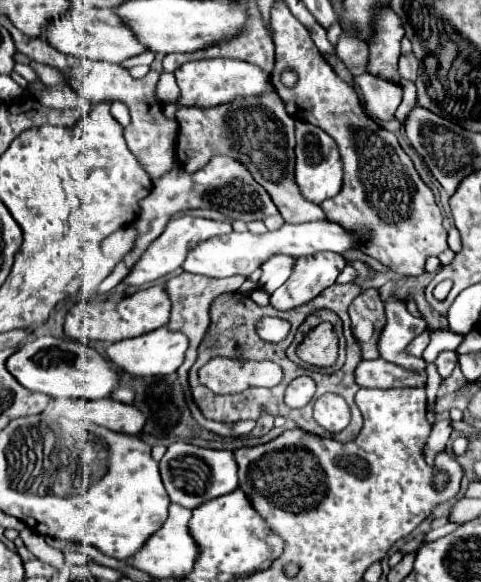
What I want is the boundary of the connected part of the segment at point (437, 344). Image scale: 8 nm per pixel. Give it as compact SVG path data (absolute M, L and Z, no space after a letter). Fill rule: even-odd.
M427 326L427 332L431 334L431 342L429 342L427 350L423 352L425 362L435 362L435 356L439 356L439 352L451 350L451 346L459 346L465 338L449 328L429 328Z

